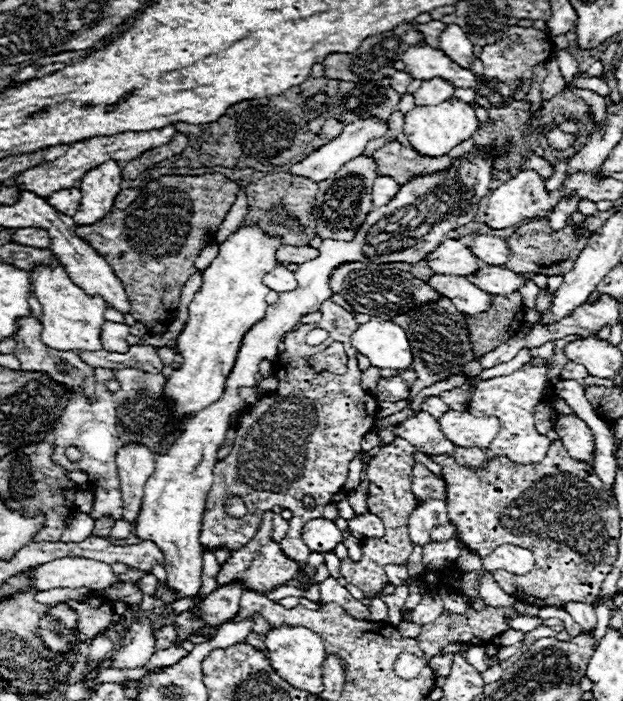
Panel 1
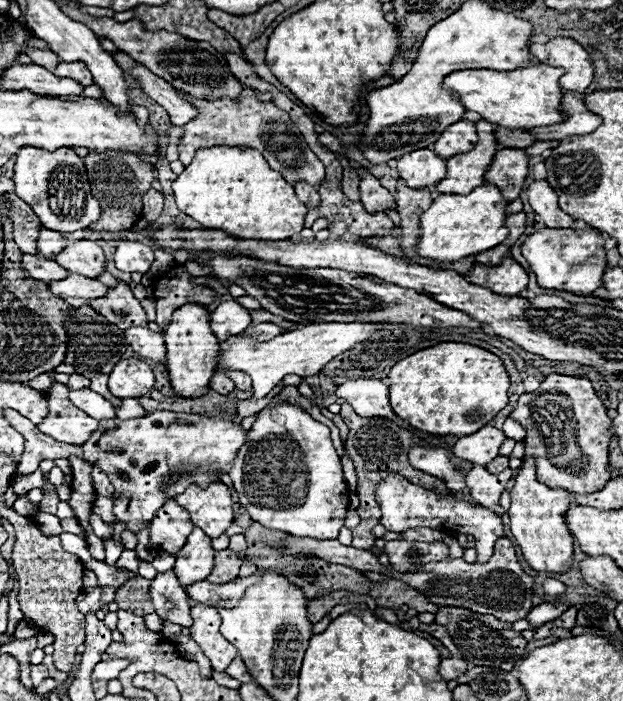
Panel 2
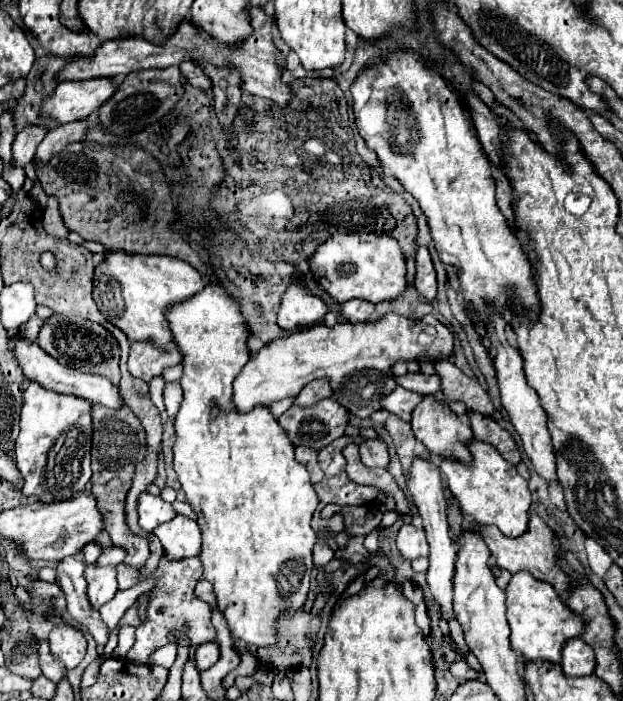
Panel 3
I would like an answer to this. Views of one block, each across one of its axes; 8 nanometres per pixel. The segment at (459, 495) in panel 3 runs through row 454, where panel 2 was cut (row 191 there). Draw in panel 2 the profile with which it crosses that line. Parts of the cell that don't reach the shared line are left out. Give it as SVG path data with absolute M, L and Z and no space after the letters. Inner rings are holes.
M482 184L474 192L462 194L440 194L430 208L420 216L422 236L416 246L418 254L432 260L462 260L466 256L490 250L508 238L506 228L508 200L500 194L496 184Z

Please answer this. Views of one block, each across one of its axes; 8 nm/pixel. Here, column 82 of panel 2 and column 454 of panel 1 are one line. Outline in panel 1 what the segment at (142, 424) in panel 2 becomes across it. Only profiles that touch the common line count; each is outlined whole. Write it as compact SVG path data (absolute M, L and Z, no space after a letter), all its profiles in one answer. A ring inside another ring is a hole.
M418 412L414 414L414 418L402 422L400 428L396 430L396 436L406 438L412 446L418 446L418 450L422 450L424 454L454 456L456 444L444 436L438 420L428 412Z

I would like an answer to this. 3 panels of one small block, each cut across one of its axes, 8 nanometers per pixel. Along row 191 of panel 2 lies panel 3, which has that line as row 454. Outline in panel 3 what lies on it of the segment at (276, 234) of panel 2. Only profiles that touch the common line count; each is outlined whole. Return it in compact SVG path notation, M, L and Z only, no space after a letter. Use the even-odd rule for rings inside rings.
M216 284L208 286L188 302L172 306L166 312L166 318L178 348L184 352L184 374L180 378L184 402L174 418L174 470L202 530L202 578L212 584L216 608L224 614L232 638L264 648L274 646L274 642L278 642L278 622L284 612L300 610L302 602L306 602L314 568L312 546L316 544L316 532L310 528L310 518L318 506L318 498L308 470L294 460L294 448L270 410L258 406L248 414L238 414L230 402L232 380L248 362L248 332L240 308L224 288ZM212 404L218 404L222 410L216 420L210 418Z

